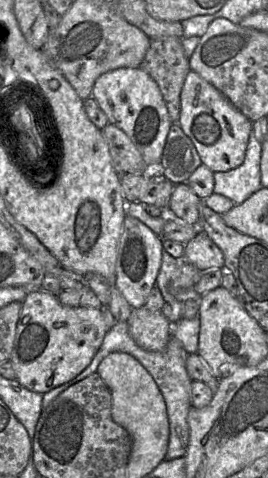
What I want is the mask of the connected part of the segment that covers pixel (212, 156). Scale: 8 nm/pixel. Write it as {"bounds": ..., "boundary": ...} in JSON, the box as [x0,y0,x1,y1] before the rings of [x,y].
{"bounds":[177,71,252,172],"boundary":[[[190,71],[185,78],[180,93],[180,116],[177,124],[193,142],[202,164],[212,172],[236,169],[244,162],[252,122],[196,72]]]}

